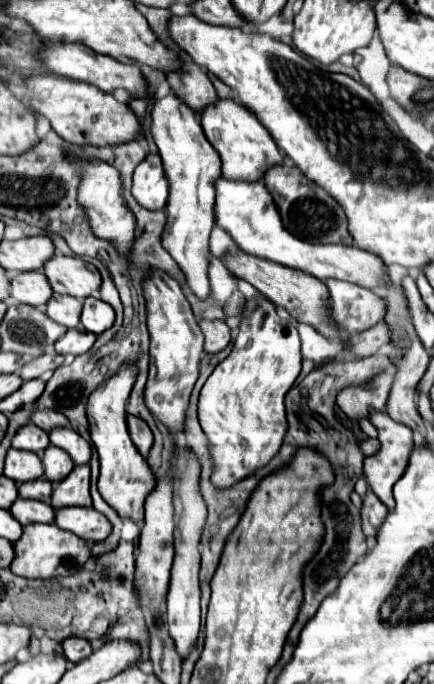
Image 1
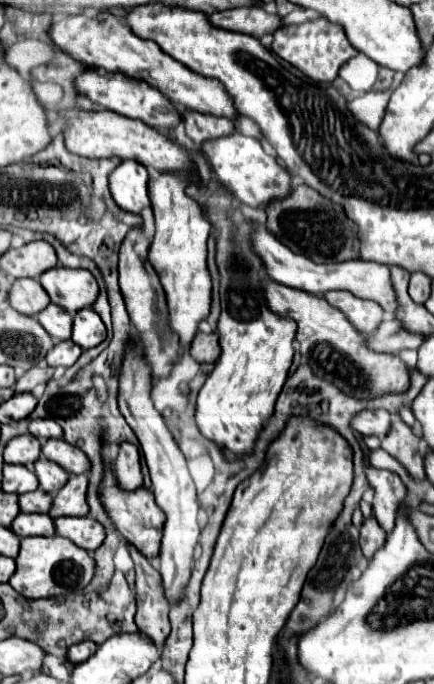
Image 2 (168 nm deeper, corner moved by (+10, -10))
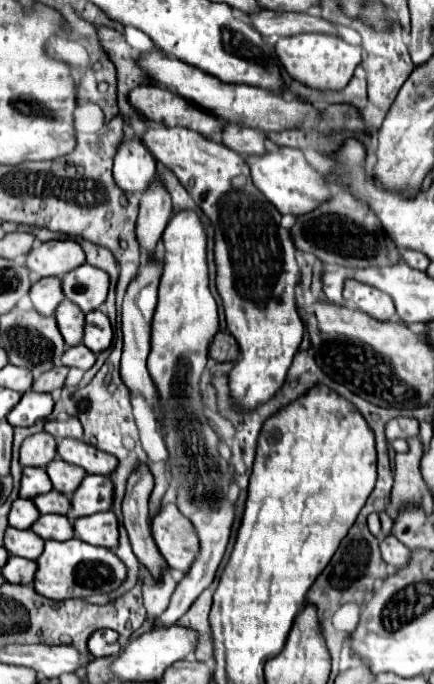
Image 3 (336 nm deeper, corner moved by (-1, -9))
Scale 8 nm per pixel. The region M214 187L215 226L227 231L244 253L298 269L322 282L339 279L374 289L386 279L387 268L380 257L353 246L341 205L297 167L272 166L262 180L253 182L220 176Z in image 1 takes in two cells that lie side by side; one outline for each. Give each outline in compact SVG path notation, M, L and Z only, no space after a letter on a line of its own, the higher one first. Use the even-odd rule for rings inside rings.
M284 165L272 166L263 175L264 186L273 197L283 227L294 237L312 244L344 244L353 246L352 236L348 232L346 214L338 202L329 197L320 186L307 179L297 167Z
M220 176L214 181L214 187L215 226L227 231L244 253L286 265L291 269L298 269L322 282L326 282L327 279L339 279L355 283L365 289L374 289L381 280L386 279L385 263L372 253L356 246L312 244L294 237L294 234L283 227L277 205L263 181L230 180Z

